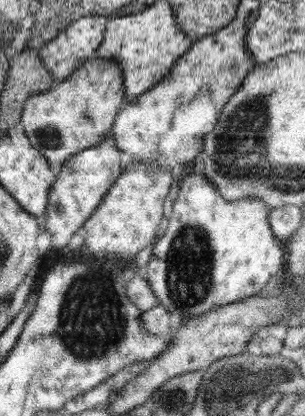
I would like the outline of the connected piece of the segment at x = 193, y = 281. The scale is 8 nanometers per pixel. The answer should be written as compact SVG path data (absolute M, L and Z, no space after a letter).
M193 171L180 181L180 192L172 204L173 216L168 220L164 236L152 244L152 256L146 270L151 291L159 302L169 313L179 313L184 320L255 295L272 276L285 268L286 260L284 243L278 242L271 232L271 210L259 198L225 200L209 178L195 175Z

